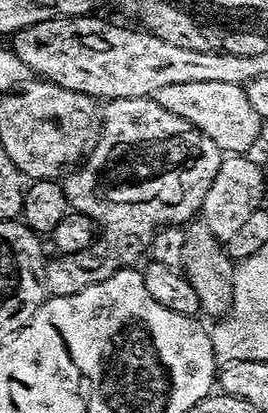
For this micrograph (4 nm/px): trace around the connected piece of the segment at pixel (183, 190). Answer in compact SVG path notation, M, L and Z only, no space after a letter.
M145 96L106 101L101 108L101 123L94 140L82 157L78 165L80 168L76 172L68 171L62 177L61 187L70 207L87 216L98 229L97 239L83 252L68 256L56 255L55 260L46 261L41 275L48 297L77 294L109 278L124 262L131 262L134 256L143 256L148 251L151 237L159 229L186 225L194 217L191 215L194 212L196 215L202 209L205 194L213 178L217 178L217 170L224 158L224 153L219 151L213 138L197 130L197 126L185 122L185 118L165 110L165 106L158 104L154 98Z

